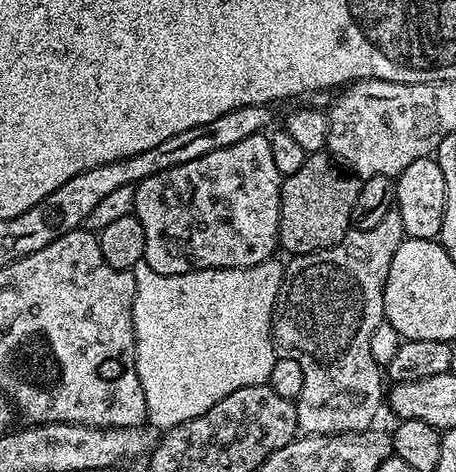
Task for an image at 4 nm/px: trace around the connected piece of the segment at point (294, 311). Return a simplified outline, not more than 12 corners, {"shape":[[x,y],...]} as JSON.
{"shape":[[373,229],[283,269],[271,341],[305,372],[305,435],[385,403],[369,341],[405,236]]}

